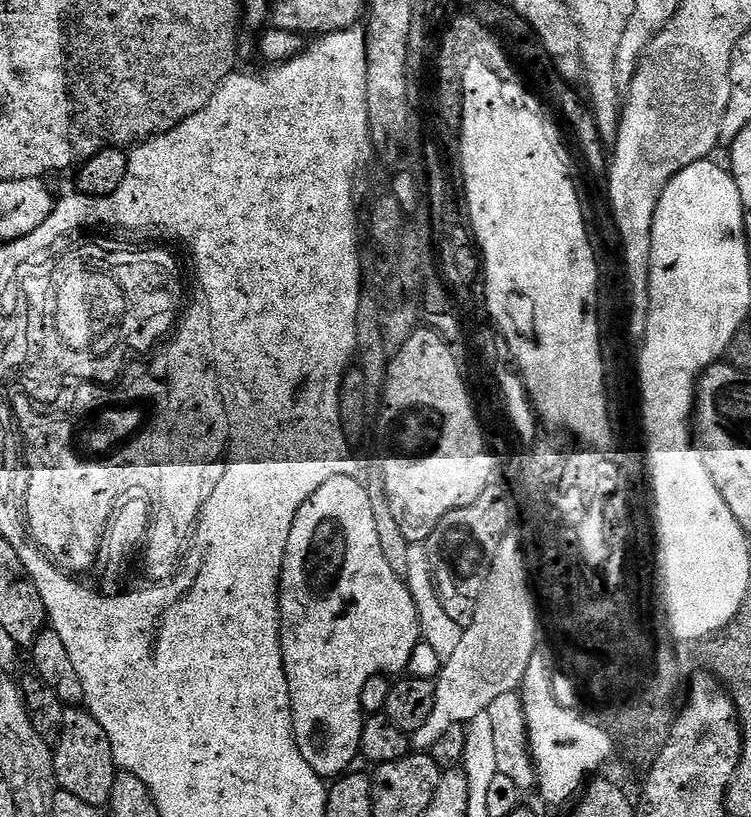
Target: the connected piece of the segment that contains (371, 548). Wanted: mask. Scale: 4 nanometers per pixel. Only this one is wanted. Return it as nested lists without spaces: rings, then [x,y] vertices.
[[[356,476],[330,478],[326,486],[318,486],[318,490],[314,490],[314,494],[310,494],[310,498],[302,502],[294,518],[294,526],[290,526],[290,542],[286,546],[286,558],[280,575],[280,645],[292,703],[292,725],[302,758],[310,762],[310,766],[321,778],[329,778],[328,776],[339,778],[345,775],[355,765],[352,763],[360,756],[362,726],[366,719],[360,707],[362,686],[366,686],[366,682],[375,676],[400,671],[403,673],[413,663],[411,660],[416,652],[416,643],[419,645],[421,640],[418,610],[415,608],[414,598],[405,581],[390,570],[389,563],[382,554],[381,543],[378,542],[377,523],[374,522],[373,517],[373,507],[370,506],[370,497],[363,483]]]

